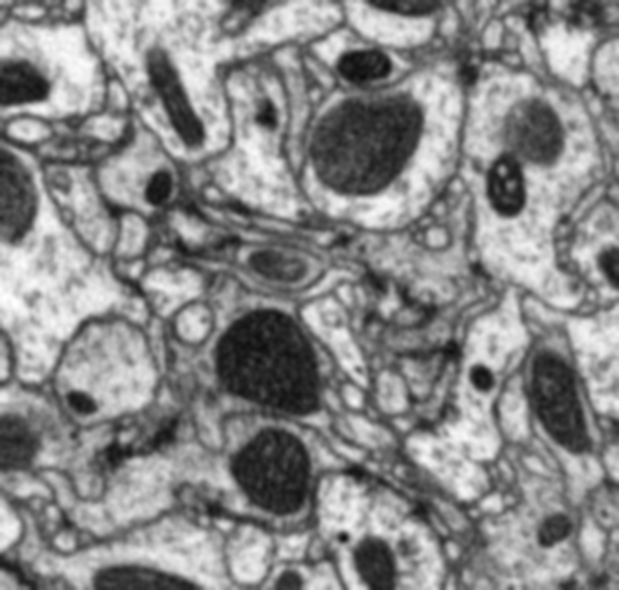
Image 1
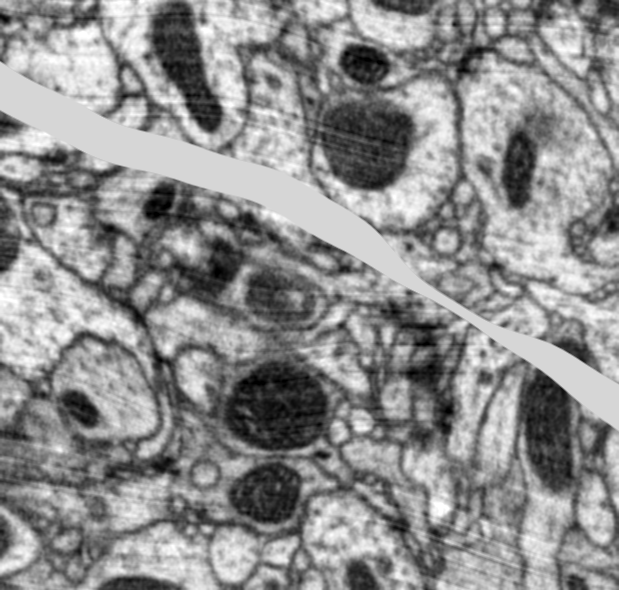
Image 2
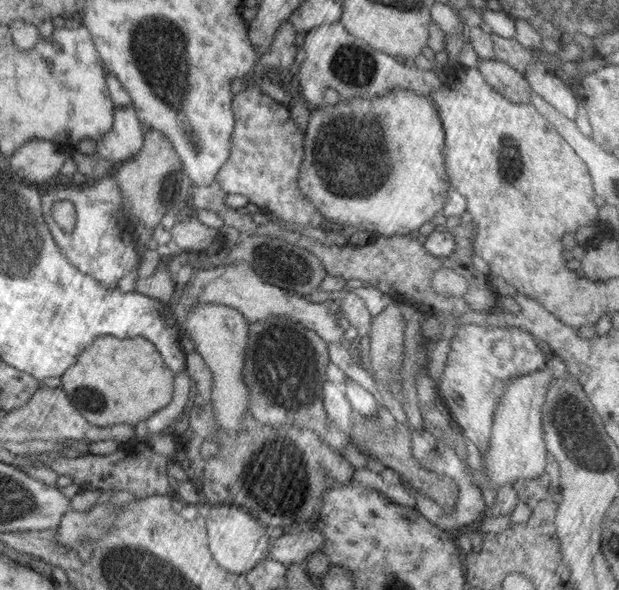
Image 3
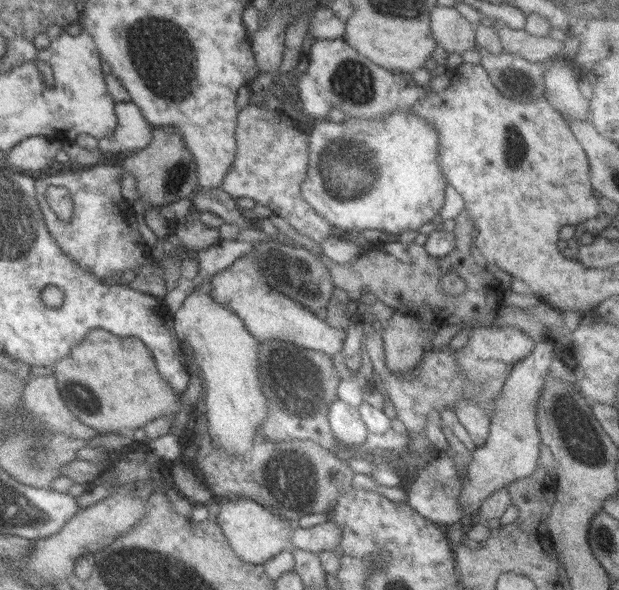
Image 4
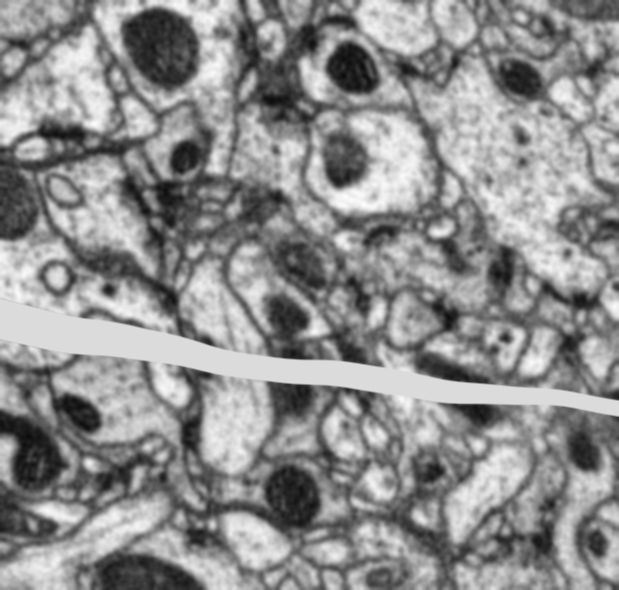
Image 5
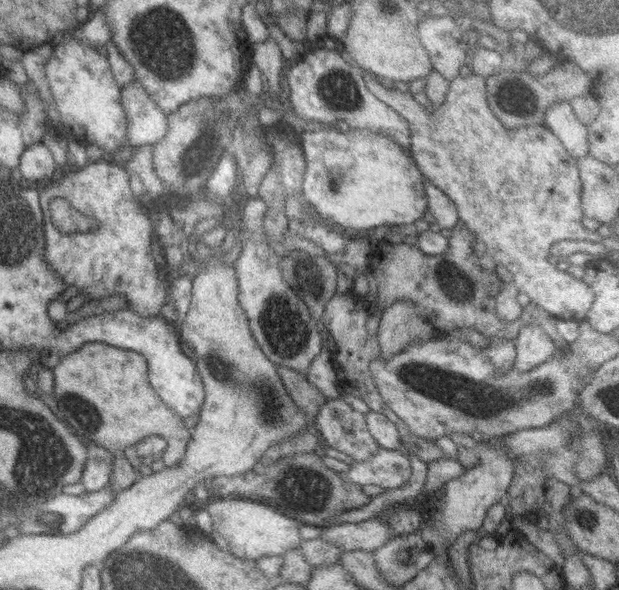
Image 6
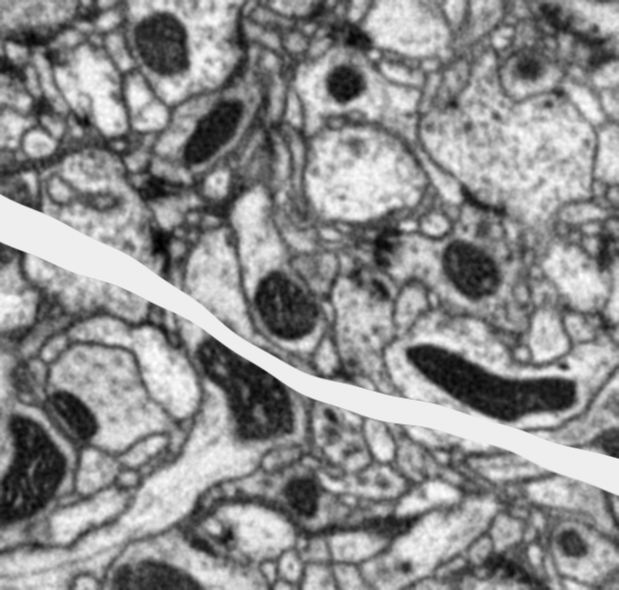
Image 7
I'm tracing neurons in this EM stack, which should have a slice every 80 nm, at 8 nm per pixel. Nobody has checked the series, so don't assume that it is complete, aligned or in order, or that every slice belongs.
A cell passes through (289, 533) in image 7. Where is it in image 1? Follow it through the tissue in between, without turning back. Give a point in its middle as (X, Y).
(251, 550)

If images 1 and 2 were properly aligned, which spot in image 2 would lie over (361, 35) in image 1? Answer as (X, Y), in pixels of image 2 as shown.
(360, 31)

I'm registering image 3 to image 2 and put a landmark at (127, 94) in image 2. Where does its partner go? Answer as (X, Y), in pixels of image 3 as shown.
(115, 112)

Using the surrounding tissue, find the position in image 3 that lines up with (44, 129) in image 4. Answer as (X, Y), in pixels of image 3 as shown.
(48, 134)

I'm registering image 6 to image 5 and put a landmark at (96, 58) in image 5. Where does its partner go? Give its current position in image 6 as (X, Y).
(97, 58)

